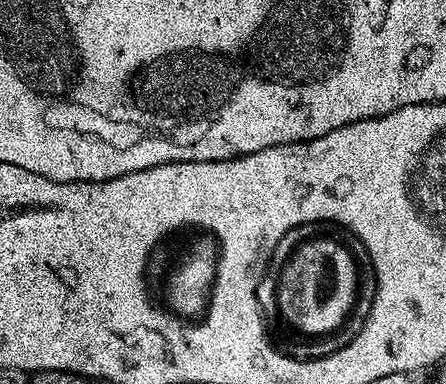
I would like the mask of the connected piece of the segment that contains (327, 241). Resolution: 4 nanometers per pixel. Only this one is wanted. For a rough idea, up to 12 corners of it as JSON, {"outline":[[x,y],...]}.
{"outline":[[339,223],[278,241],[256,298],[291,359],[346,346],[376,271]]}

